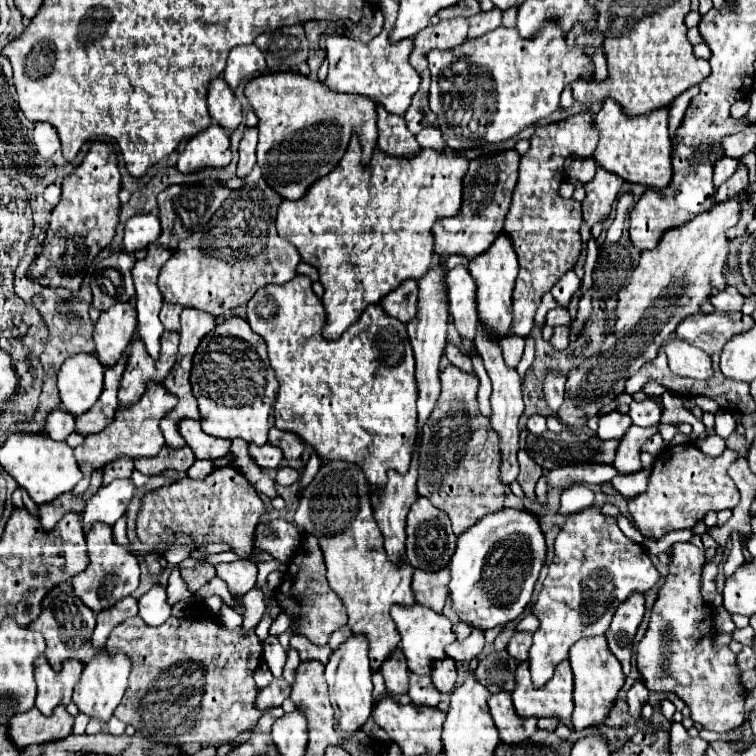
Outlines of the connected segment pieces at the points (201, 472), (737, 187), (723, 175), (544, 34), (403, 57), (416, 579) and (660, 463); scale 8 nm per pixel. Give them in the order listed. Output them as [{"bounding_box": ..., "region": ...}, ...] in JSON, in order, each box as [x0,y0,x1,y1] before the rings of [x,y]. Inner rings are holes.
[{"bounding_box":[187,461,215,479],"region":[[[195,461],[191,465],[191,469],[187,471],[187,475],[191,479],[205,479],[207,475],[211,475],[215,471],[215,463],[213,461]]]},{"bounding_box":[715,163,749,203],"region":[[[741,163],[739,169],[735,171],[733,177],[729,177],[719,189],[717,189],[717,195],[715,195],[715,203],[723,203],[725,199],[731,199],[733,195],[739,195],[749,183],[749,175],[747,175],[747,167]]]},{"bounding_box":[713,157,739,187],"region":[[[723,157],[721,161],[715,163],[715,175],[713,175],[713,183],[719,187],[729,175],[733,175],[733,171],[737,169],[739,159],[731,159],[731,157]]]},{"bounding_box":[427,21,593,151],"region":[[[545,21],[537,37],[531,41],[521,39],[515,29],[499,27],[479,39],[461,43],[461,47],[453,47],[445,51],[433,49],[429,51],[427,59],[429,59],[429,69],[431,69],[429,107],[437,115],[435,125],[441,131],[447,149],[451,151],[465,151],[465,149],[473,149],[485,143],[497,145],[497,143],[503,143],[515,137],[525,127],[549,117],[559,107],[561,91],[567,85],[571,85],[577,79],[593,79],[591,59],[585,55],[581,47],[569,47],[565,43],[563,31],[559,23],[555,21]],[[443,95],[461,99],[469,107],[443,107]]]},{"bounding_box":[325,19,421,115],"region":[[[393,19],[387,21],[383,31],[367,45],[357,39],[349,39],[345,35],[327,37],[325,51],[327,51],[327,61],[329,61],[329,75],[327,75],[325,85],[337,93],[365,95],[375,105],[385,107],[385,111],[393,115],[405,115],[405,111],[411,105],[411,97],[417,93],[421,85],[421,77],[409,65],[413,39],[403,39],[401,43],[389,43],[391,29],[393,29]]]},{"bounding_box":[413,567,449,613],"region":[[[449,567],[441,569],[441,571],[413,571],[413,595],[415,595],[415,603],[421,603],[437,613],[441,613],[445,599],[449,595],[447,589],[449,583]]]},{"bounding_box":[629,443,739,539],"region":[[[693,443],[683,445],[671,445],[659,453],[653,465],[653,473],[649,477],[649,487],[645,493],[629,499],[629,515],[635,523],[635,527],[643,533],[647,539],[659,539],[669,531],[675,529],[691,529],[695,523],[699,523],[709,511],[721,511],[721,509],[733,509],[739,503],[739,489],[733,483],[733,479],[727,475],[729,465],[739,459],[739,453],[733,449],[723,451],[719,457],[709,457],[703,451],[699,451]]]}]

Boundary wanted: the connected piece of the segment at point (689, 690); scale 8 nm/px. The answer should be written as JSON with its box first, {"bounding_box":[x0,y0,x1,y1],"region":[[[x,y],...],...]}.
{"bounding_box":[637,543,745,733],"region":[[[675,543],[669,575],[651,611],[647,633],[637,649],[637,669],[649,691],[675,693],[691,709],[693,721],[703,729],[725,733],[745,721],[745,685],[737,667],[737,655],[727,645],[717,645],[715,611],[701,595],[701,567],[705,551]]]}

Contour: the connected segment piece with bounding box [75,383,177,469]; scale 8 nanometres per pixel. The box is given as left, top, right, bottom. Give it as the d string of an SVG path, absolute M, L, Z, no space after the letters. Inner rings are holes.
M151 383L147 393L129 409L119 409L115 421L105 427L101 433L95 435L87 435L83 445L79 445L75 449L75 459L79 463L79 467L89 465L91 469L103 469L107 463L111 463L113 459L119 457L155 457L161 447L165 445L165 439L159 431L159 421L165 417L165 413L169 413L173 407L177 405L177 399L173 395L167 393L167 389L163 385L155 385Z

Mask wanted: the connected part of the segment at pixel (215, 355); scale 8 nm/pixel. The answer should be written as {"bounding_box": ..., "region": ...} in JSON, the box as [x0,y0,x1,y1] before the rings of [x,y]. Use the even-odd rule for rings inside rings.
{"bounding_box":[191,317,279,445],"region":[[[243,317],[223,321],[201,341],[193,359],[191,385],[199,401],[201,427],[207,435],[221,439],[239,437],[255,445],[267,443],[267,433],[275,423],[273,403],[279,383],[269,365],[265,341],[251,331]],[[219,357],[221,363],[217,363]]]}

